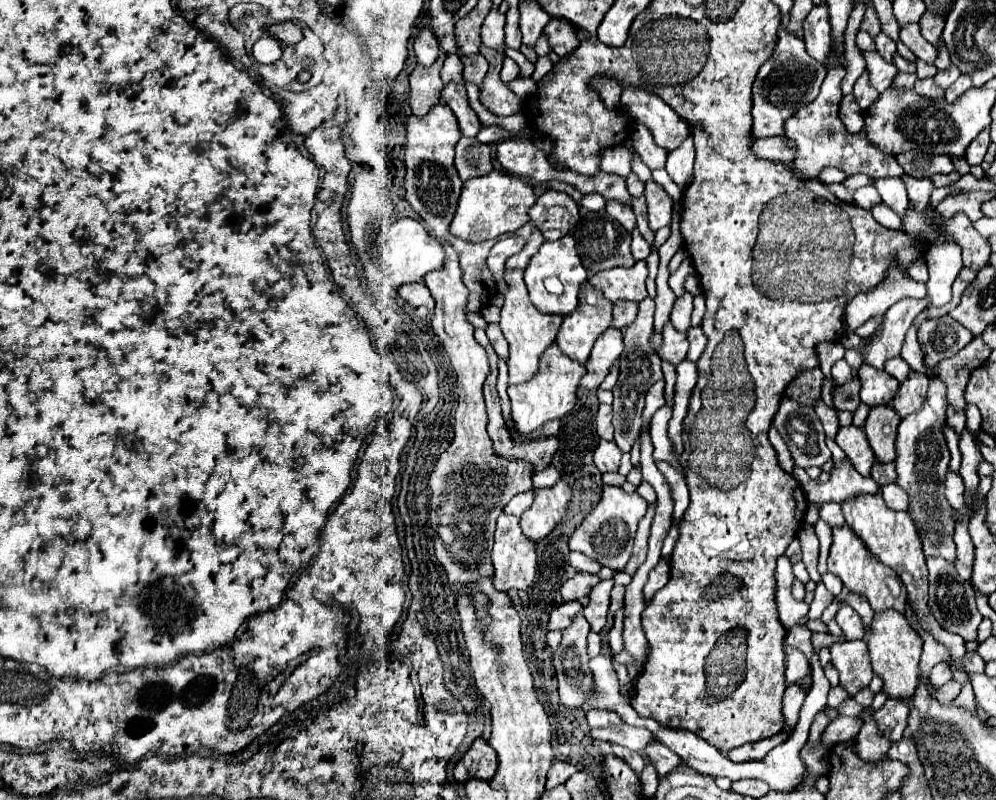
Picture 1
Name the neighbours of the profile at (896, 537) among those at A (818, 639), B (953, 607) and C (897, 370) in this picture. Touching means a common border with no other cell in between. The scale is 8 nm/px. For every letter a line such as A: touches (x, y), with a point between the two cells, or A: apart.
A: apart
B: touches (931, 610)
C: apart

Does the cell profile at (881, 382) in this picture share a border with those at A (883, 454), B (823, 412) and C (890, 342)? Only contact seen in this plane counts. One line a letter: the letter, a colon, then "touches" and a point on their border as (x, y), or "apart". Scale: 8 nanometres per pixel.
A: touches (880, 405)
B: apart
C: touches (873, 365)

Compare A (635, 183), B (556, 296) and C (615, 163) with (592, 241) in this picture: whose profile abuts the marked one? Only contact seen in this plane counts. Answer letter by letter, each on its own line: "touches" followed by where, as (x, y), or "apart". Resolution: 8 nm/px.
A: apart
B: touches (578, 255)
C: apart

